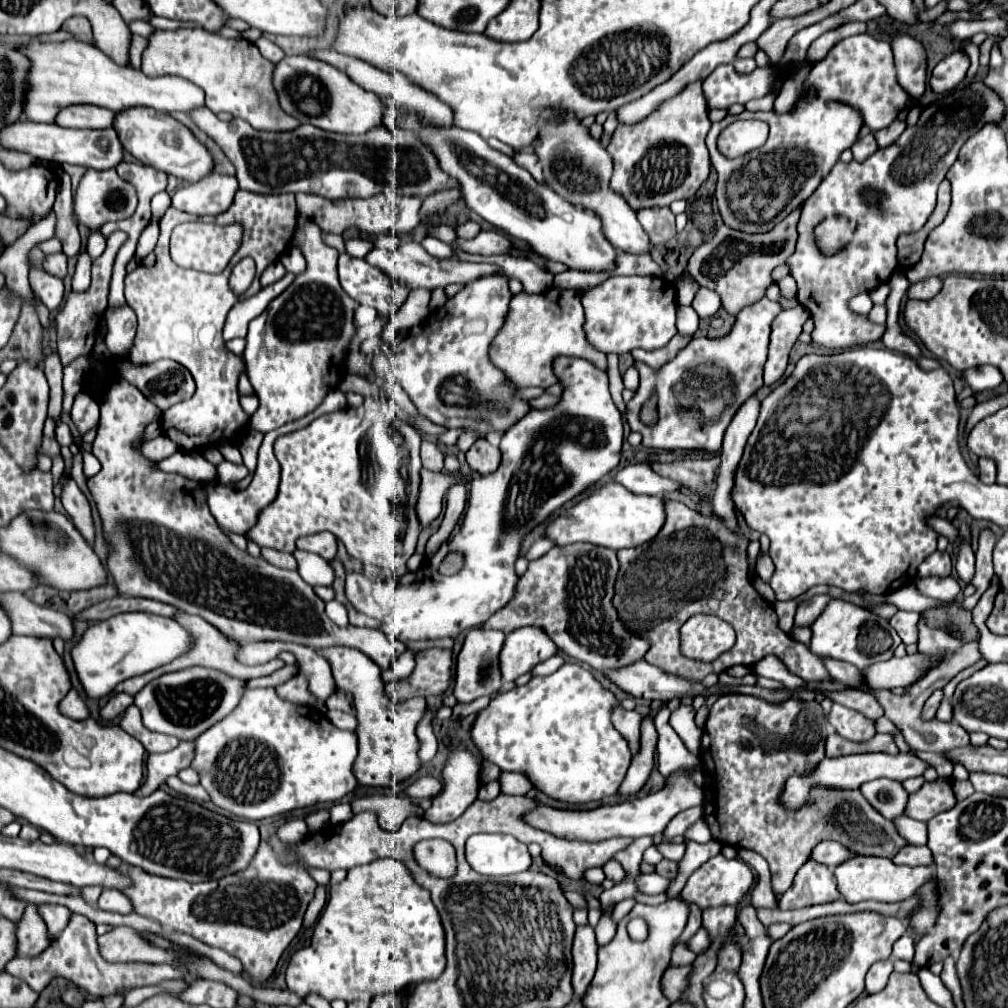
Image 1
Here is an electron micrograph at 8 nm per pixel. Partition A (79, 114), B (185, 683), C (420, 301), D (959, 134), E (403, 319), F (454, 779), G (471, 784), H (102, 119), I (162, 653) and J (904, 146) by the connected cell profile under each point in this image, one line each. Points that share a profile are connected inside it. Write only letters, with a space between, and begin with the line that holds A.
A H
B
C E
D J
F G
I

